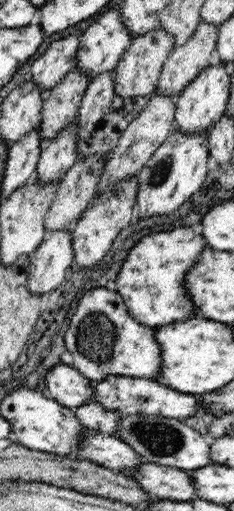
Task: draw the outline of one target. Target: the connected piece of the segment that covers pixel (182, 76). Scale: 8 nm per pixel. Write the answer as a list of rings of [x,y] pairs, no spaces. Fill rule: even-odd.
[[[201,22],[190,40],[173,48],[158,77],[154,96],[168,96],[176,100],[199,73],[213,64],[217,31],[216,27]]]

